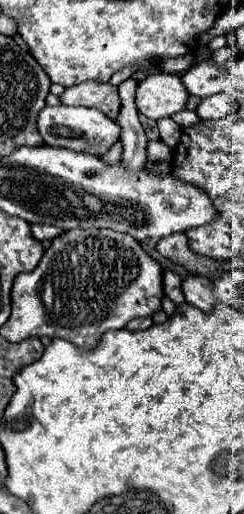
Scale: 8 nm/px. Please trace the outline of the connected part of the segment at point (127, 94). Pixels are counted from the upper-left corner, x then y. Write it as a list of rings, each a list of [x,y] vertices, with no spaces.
[[[127,79],[119,85],[119,97],[121,97],[121,113],[117,117],[117,123],[121,125],[121,143],[123,143],[123,157],[121,161],[131,169],[139,171],[145,167],[147,161],[147,137],[143,133],[143,127],[139,123],[137,107],[135,107],[135,89],[137,79]]]

